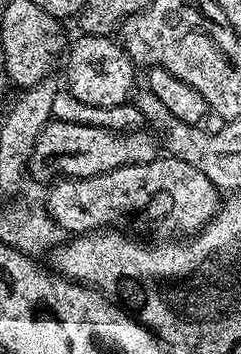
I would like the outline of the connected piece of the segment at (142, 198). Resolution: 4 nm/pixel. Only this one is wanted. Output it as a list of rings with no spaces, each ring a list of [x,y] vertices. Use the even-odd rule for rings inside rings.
[[[158,156],[149,163],[121,166],[86,178],[61,176],[49,187],[44,209],[60,224],[62,231],[73,236],[125,228],[121,226],[170,230],[173,236],[192,236],[214,218],[223,201],[217,186],[203,172],[172,156]]]

